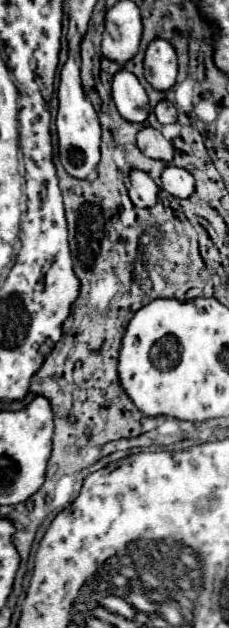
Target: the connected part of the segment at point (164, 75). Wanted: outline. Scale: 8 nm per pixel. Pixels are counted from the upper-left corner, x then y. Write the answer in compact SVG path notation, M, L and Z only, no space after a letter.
M154 38L144 56L144 76L156 90L168 90L178 76L178 62L172 44L164 38Z

